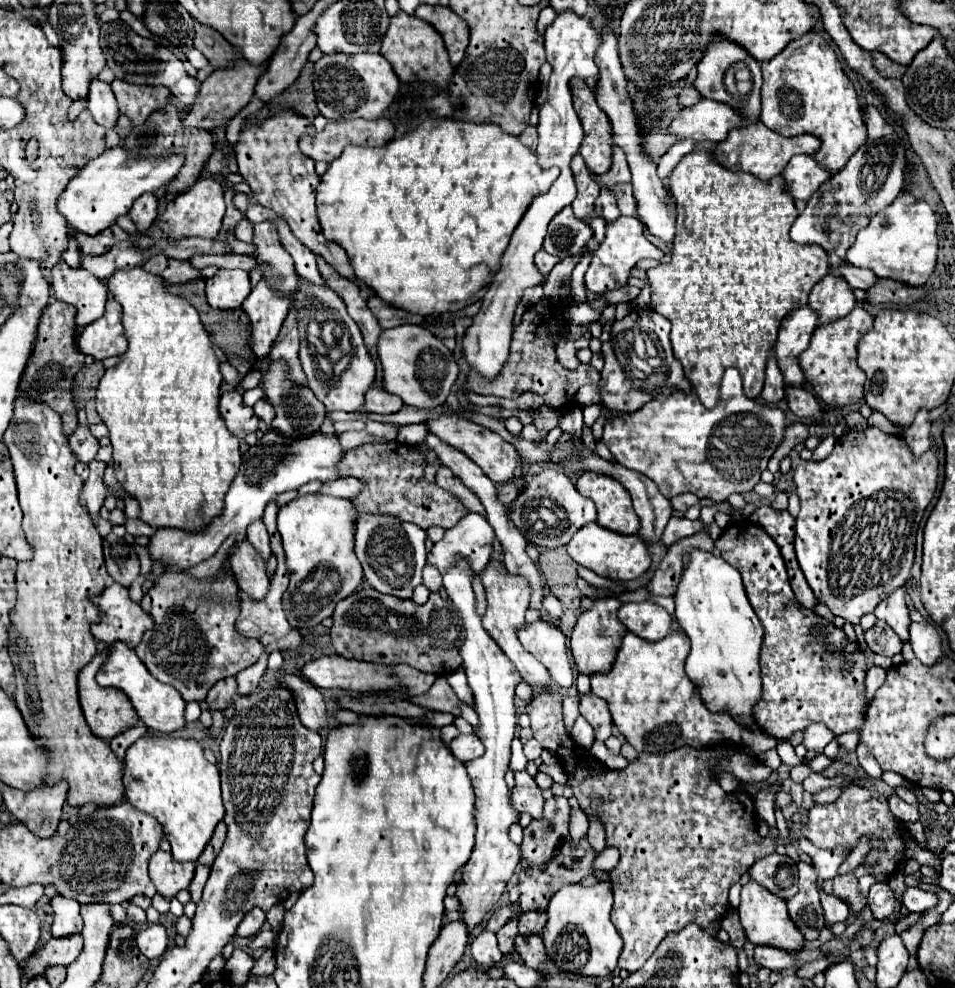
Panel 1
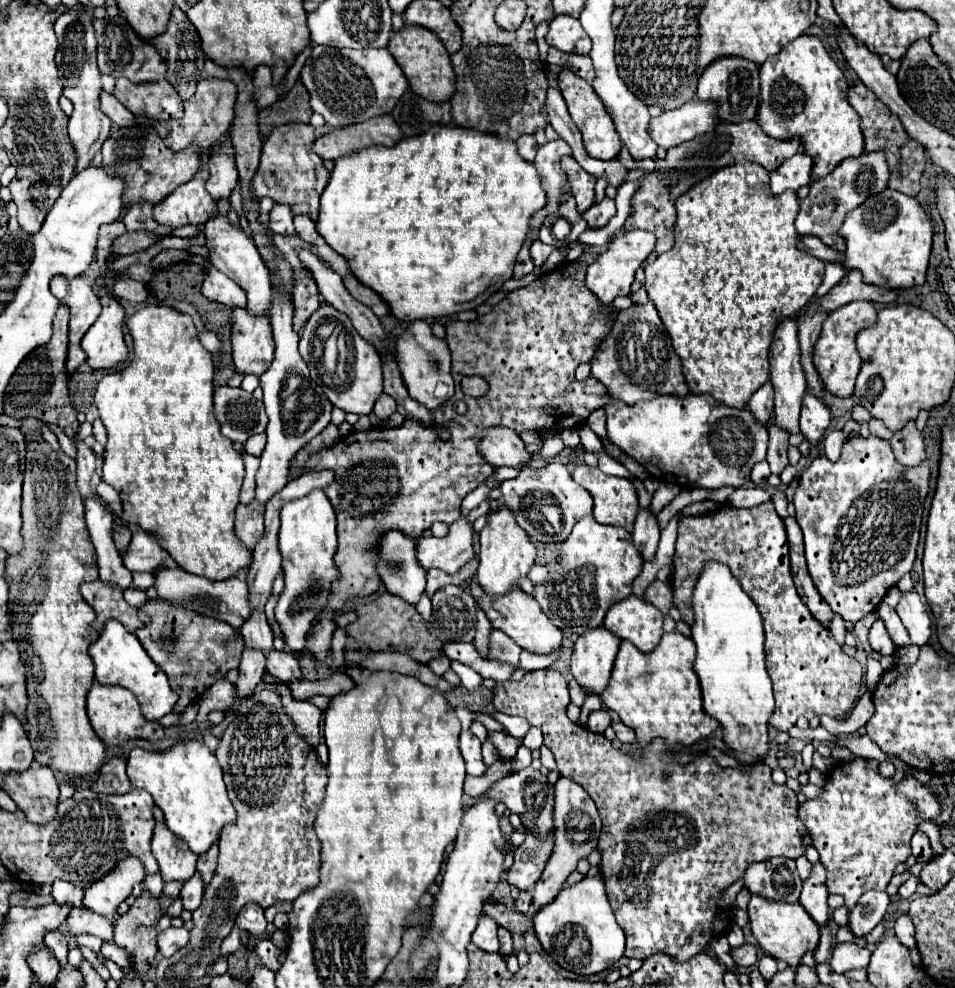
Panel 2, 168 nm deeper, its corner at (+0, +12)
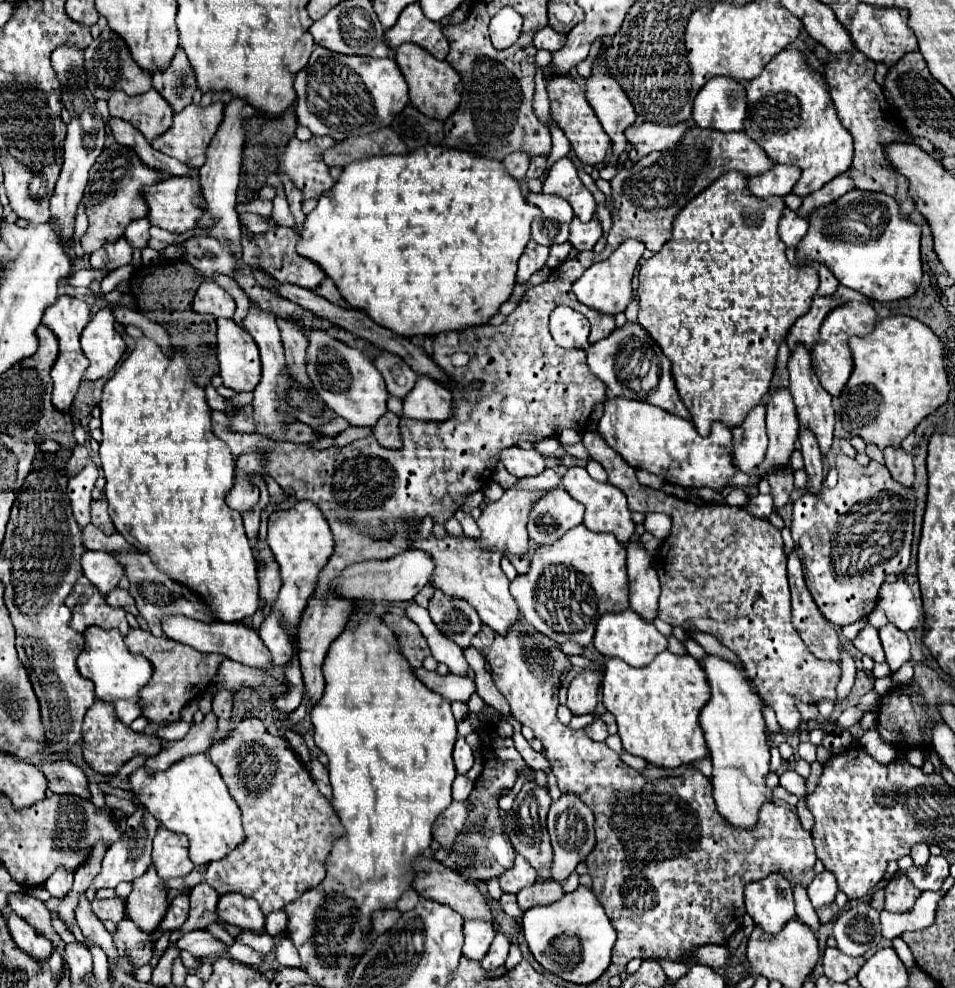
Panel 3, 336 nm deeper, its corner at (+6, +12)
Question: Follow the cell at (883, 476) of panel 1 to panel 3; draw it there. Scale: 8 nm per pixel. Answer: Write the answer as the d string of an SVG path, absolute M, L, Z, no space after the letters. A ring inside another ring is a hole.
M837 454L839 482L835 488L823 486L819 494L805 492L793 502L793 540L795 550L803 564L803 574L807 588L823 612L823 616L835 626L853 624L859 618L865 618L869 612L853 612L853 610L873 610L877 606L877 594L887 574L903 574L909 566L911 558L911 542L913 542L913 512L915 512L915 490L907 488L893 480L885 464L871 460L867 466L861 466L855 458L847 454ZM851 512L851 530L835 530L841 516Z

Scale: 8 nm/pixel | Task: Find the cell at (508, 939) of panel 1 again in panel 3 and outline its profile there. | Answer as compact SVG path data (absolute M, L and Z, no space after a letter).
M497 932L495 940L491 942L491 948L489 948L487 956L481 960L481 966L485 970L495 970L501 964L505 964L507 954L509 954L509 938L503 932Z

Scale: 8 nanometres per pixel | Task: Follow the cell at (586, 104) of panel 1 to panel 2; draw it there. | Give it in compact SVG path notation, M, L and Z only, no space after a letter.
M565 68L559 74L559 90L561 90L561 94L569 106L569 114L573 118L573 122L577 124L577 128L583 134L587 154L591 154L593 158L599 158L599 160L615 160L619 150L621 150L621 140L615 132L611 116L605 112L605 106L599 100L599 96L595 94L595 90L591 88L591 84L587 80L579 78L575 72Z

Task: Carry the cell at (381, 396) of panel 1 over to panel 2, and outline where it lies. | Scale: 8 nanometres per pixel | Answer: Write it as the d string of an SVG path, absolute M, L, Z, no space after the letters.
M381 394L381 398L379 398L379 400L377 400L377 404L375 404L373 414L375 414L379 420L385 420L385 418L389 418L395 410L397 410L395 402L393 402L387 394Z

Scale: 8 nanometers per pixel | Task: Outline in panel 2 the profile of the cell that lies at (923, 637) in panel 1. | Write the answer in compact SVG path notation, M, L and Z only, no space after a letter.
M915 590L911 592L901 592L901 600L895 606L901 622L905 624L913 644L923 646L927 644L931 636L931 618L927 612L927 606L921 602L919 594Z

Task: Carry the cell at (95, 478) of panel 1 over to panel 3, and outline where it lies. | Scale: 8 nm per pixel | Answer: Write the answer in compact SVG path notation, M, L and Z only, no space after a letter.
M115 586L107 596L105 596L105 600L111 604L111 606L123 606L127 612L131 612L131 614L139 614L137 612L137 606L135 606L135 600L131 598L131 594L127 592L127 590L123 590L123 588L119 588L119 586Z

